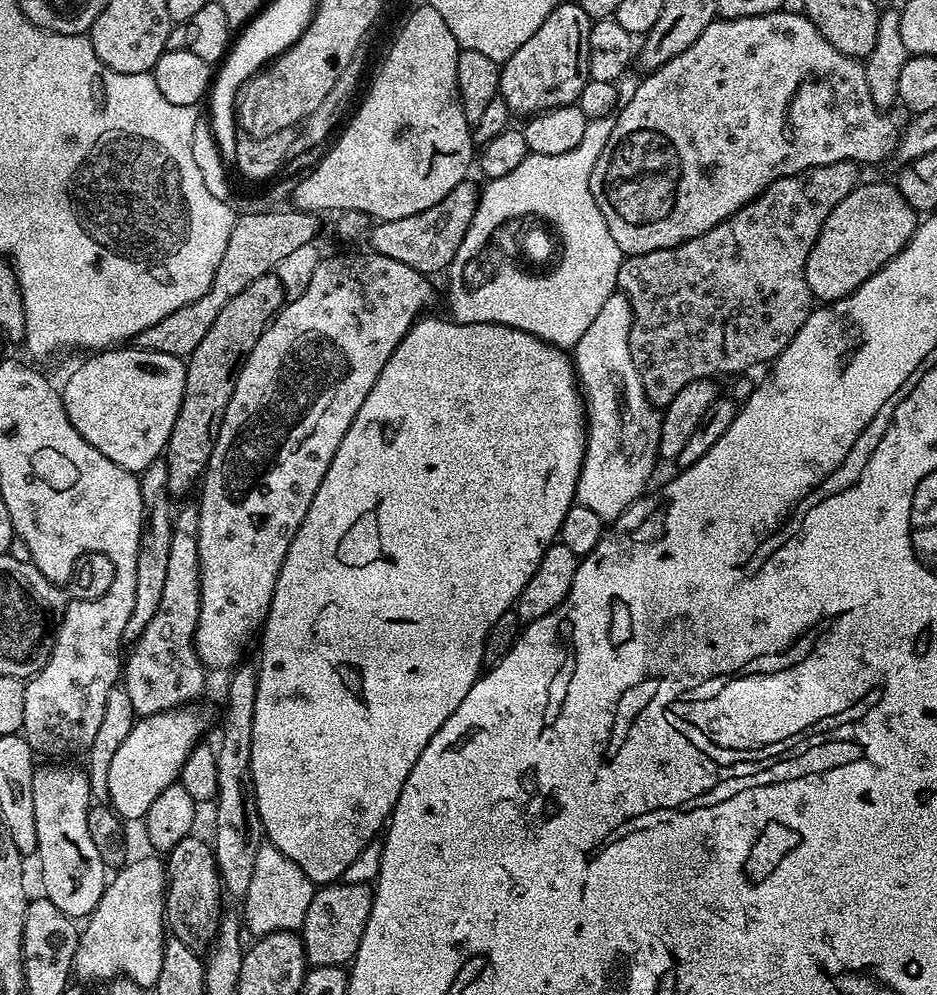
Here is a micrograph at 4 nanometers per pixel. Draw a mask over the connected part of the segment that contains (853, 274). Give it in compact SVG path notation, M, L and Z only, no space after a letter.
M861 182L857 184L853 192L846 194L846 198L842 198L842 202L838 202L838 206L830 210L810 250L810 258L806 258L806 282L810 286L813 297L820 302L831 302L846 298L851 292L858 290L862 282L866 282L879 268L886 266L886 262L890 262L908 245L910 238L916 233L917 223L916 209L910 206L910 202L906 202L906 198L902 198L895 183L867 184L867 182Z

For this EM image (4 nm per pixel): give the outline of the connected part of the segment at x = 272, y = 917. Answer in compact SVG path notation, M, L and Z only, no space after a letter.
M261 843L258 858L254 858L254 878L250 882L248 892L242 898L242 924L245 929L259 938L275 932L296 932L303 928L306 910L310 910L310 902L314 885L311 878L302 871L282 850L273 844Z

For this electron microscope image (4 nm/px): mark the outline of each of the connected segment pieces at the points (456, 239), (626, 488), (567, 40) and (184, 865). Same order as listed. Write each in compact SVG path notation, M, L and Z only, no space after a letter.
M465 178L458 186L454 186L454 190L450 190L450 194L446 194L446 198L434 202L434 206L418 214L409 214L407 218L375 221L366 240L372 243L369 245L374 251L386 258L394 258L394 262L406 262L406 266L425 274L443 273L458 252L466 230L470 228L479 201L480 188L472 185L471 179Z
M617 290L612 293L610 298L606 298L602 310L598 310L598 314L594 317L594 322L590 322L590 327L582 334L582 338L578 338L576 347L571 349L570 359L576 370L576 378L578 387L582 393L584 401L584 411L586 413L586 439L584 441L584 461L581 464L581 470L578 474L576 482L576 499L575 503L586 506L586 510L594 510L594 514L598 514L598 518L605 522L616 520L619 516L631 506L639 496L645 495L646 489L649 487L648 479L652 476L652 471L658 465L658 457L660 451L658 450L658 442L660 441L660 417L662 415L661 409L657 405L651 404L648 400L648 395L644 392L644 388L640 384L640 375L632 361L630 354L630 326L632 325L632 307L630 302L625 298L623 292Z
M561 2L554 11L534 30L534 34L514 50L514 54L503 61L500 69L500 87L498 96L505 100L511 115L518 118L531 118L541 112L548 112L552 108L561 108L567 104L577 103L583 87L588 82L588 59L590 58L590 30L592 17L582 10L579 2Z
M192 835L182 838L182 842L178 842L178 846L174 846L172 851L167 853L166 871L168 891L164 897L164 911L167 931L175 939L193 948L197 954L203 953L211 948L222 919L222 885L216 855L212 853L212 844L199 841Z

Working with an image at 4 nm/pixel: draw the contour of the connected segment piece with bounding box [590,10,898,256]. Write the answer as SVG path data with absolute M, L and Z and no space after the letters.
M781 10L771 12L770 14L758 14L757 16L747 16L746 18L734 18L726 20L717 18L710 22L710 26L706 26L706 30L702 30L702 34L698 34L698 38L690 46L686 46L686 50L682 50L682 54L678 54L674 58L670 58L668 62L660 68L653 68L647 73L645 80L641 79L636 85L634 94L628 100L623 101L622 107L615 113L614 119L616 125L614 130L610 130L610 138L606 142L606 150L602 150L602 154L598 158L598 162L594 166L594 174L590 174L590 190L594 202L598 206L598 210L602 210L602 218L606 220L606 227L610 230L610 235L614 238L614 242L618 242L620 251L625 256L637 256L638 254L650 254L650 250L666 250L678 246L682 242L686 242L690 238L694 238L698 234L706 234L706 230L710 230L714 226L718 226L726 218L730 218L739 208L746 206L758 194L762 194L772 183L778 178L786 178L787 176L799 176L808 168L817 168L818 166L826 166L830 162L838 162L839 160L853 160L854 163L867 166L867 164L880 164L887 156L891 157L896 150L896 142L898 139L898 128L892 125L892 120L881 109L877 108L874 98L870 98L870 90L866 86L866 74L864 73L863 63L854 58L850 58L846 54L842 54L838 50L834 50L834 46L830 46L830 42L826 42L826 38L822 38L822 34L818 30L818 26L814 26L814 22L810 22L803 11L788 12L789 10Z

